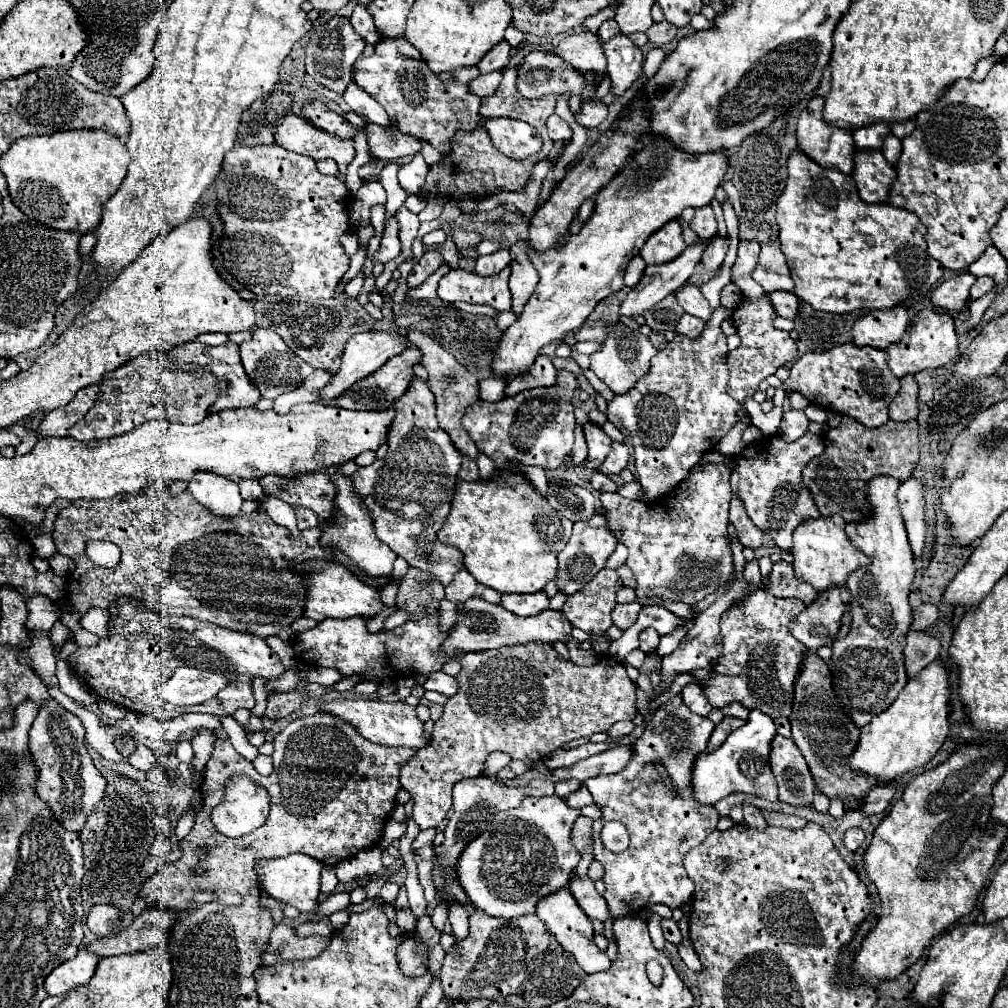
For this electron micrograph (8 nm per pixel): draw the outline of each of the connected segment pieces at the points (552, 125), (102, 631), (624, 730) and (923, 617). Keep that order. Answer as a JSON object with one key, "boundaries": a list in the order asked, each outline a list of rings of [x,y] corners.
{"boundaries":[[[[557,114],[549,116],[549,120],[547,120],[547,130],[549,130],[549,138],[551,138],[553,142],[569,142],[571,136],[573,136],[571,126],[569,126],[565,120],[561,120]]],[[[91,608],[83,620],[81,620],[81,626],[97,636],[103,636],[103,638],[109,638],[109,612],[107,610],[101,610],[101,608]]],[[[617,722],[607,730],[609,738],[619,738],[619,736],[627,736],[633,730],[633,722]]],[[[921,604],[913,610],[913,630],[927,630],[939,618],[939,608],[935,604]]]]}

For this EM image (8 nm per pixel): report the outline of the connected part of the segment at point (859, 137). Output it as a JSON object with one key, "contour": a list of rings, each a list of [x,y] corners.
{"contour":[[[879,122],[855,130],[853,140],[859,150],[881,150],[881,138],[885,138],[885,134],[889,134],[889,126],[885,126],[885,122]]]}

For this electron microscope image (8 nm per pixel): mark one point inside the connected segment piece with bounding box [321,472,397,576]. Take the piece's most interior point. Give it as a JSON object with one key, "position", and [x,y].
{"position":[352,532]}

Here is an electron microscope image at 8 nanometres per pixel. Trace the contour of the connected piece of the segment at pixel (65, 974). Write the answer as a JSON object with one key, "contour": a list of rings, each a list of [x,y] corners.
{"contour":[[[81,948],[75,958],[59,964],[47,978],[45,978],[45,990],[49,996],[63,996],[77,986],[89,982],[89,978],[95,972],[99,958],[97,954]]]}

